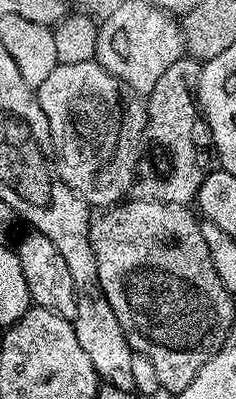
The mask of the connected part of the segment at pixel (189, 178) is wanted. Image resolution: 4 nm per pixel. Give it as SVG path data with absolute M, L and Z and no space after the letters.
M182 58L171 62L167 70L155 82L147 94L149 105L145 112L149 121L145 124L147 158L149 164L142 163L136 177L135 188L142 200L158 200L164 204L192 205L206 172L210 171L211 137L205 117L195 99L197 80L201 76L201 64L192 58Z

